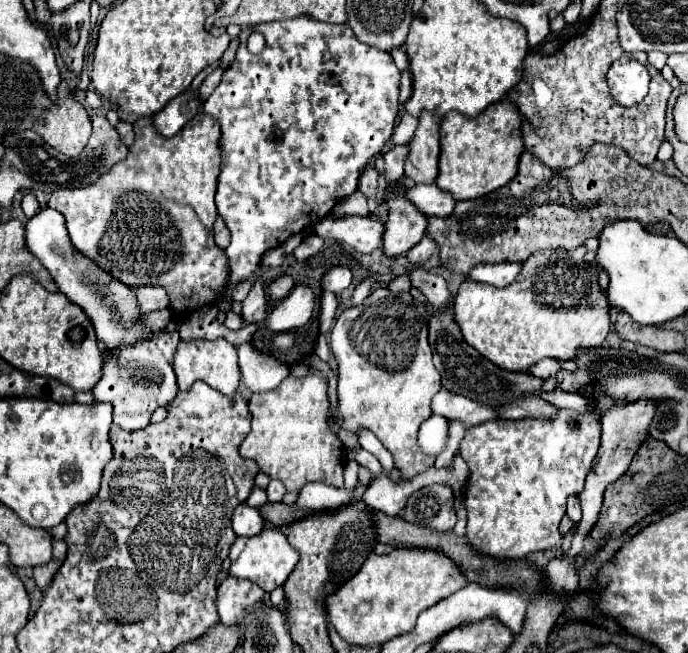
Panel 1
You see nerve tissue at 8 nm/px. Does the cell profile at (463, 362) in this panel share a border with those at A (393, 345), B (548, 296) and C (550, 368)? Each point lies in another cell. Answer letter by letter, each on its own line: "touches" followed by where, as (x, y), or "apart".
A: touches (431, 351)
B: touches (478, 351)
C: touches (536, 375)

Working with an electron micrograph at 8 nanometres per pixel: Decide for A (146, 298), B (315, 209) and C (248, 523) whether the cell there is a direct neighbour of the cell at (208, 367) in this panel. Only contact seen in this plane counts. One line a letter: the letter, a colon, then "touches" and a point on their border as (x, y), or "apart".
A: apart
B: apart
C: apart

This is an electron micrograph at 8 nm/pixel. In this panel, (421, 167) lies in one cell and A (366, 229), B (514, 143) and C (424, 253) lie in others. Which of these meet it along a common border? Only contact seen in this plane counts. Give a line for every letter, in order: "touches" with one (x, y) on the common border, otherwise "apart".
A: apart
B: touches (439, 152)
C: apart

